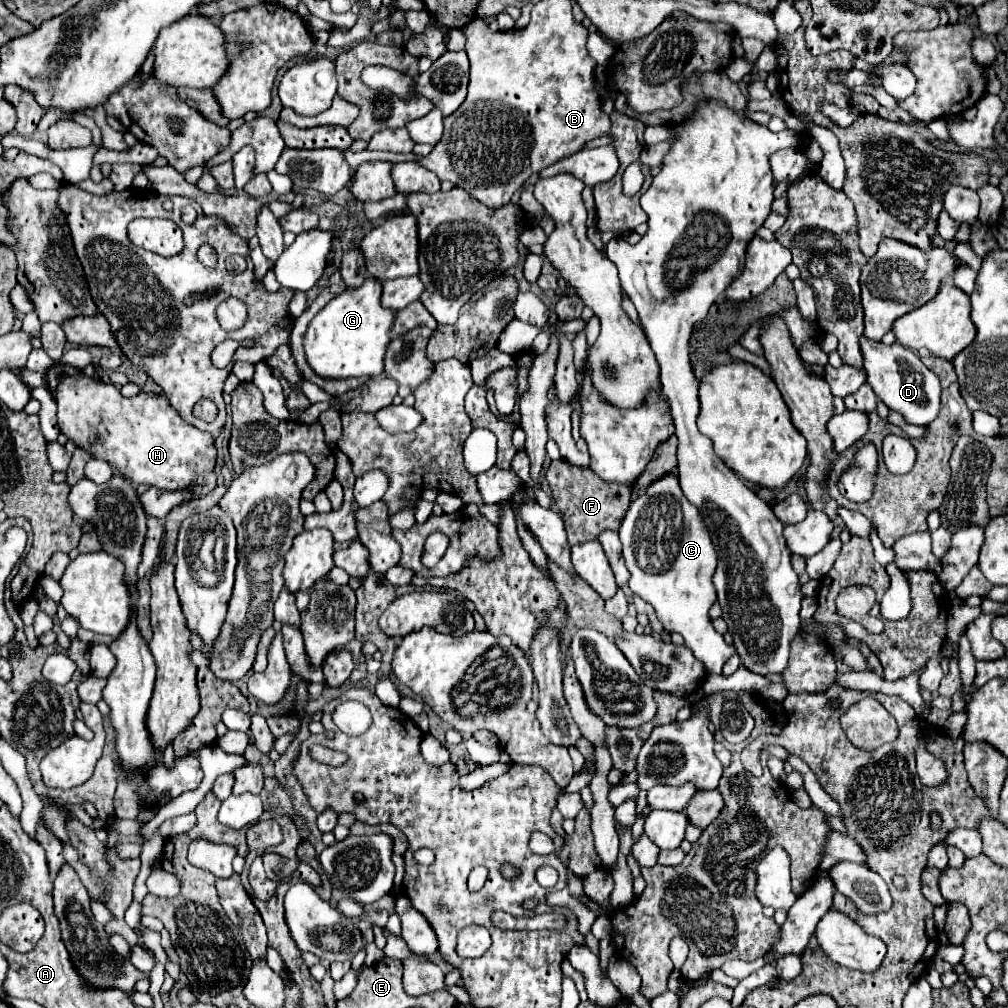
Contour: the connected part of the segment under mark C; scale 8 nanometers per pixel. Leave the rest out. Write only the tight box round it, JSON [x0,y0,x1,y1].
[618,475,734,675]

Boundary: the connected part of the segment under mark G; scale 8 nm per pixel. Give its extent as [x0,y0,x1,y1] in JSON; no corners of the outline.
[304,277,398,379]

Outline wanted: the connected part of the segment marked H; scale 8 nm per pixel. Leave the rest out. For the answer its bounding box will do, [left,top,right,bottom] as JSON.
[48,365,216,499]

